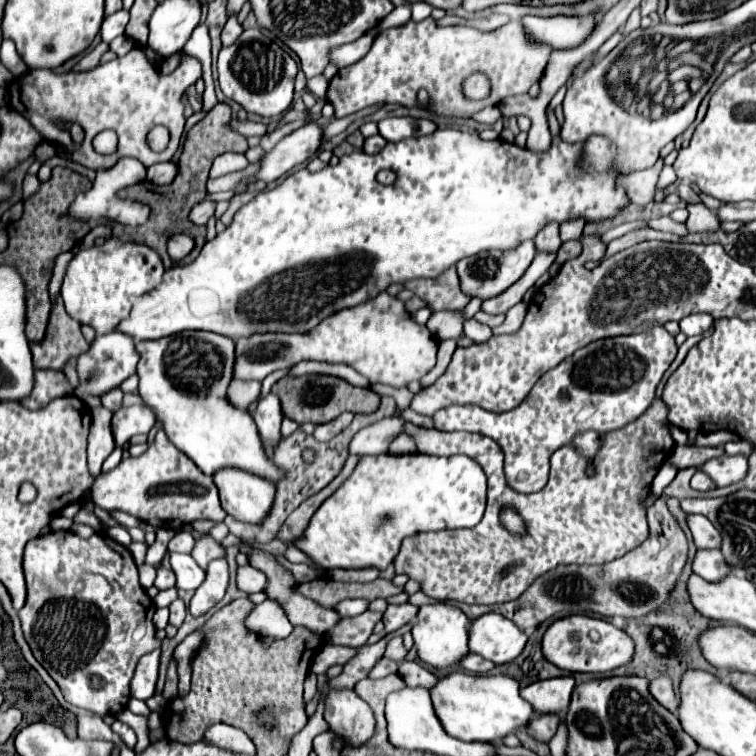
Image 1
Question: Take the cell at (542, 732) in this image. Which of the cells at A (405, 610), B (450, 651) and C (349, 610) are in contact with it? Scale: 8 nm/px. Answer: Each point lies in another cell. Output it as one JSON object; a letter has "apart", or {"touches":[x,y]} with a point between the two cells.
{"A":"apart","B":"apart","C":"apart"}

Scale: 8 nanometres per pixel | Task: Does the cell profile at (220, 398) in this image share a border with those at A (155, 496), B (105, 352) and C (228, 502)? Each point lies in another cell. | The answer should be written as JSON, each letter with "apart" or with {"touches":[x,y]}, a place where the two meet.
{"A":{"touches":[185,454]},"B":{"touches":[138,357]},"C":{"touches":[246,471]}}

